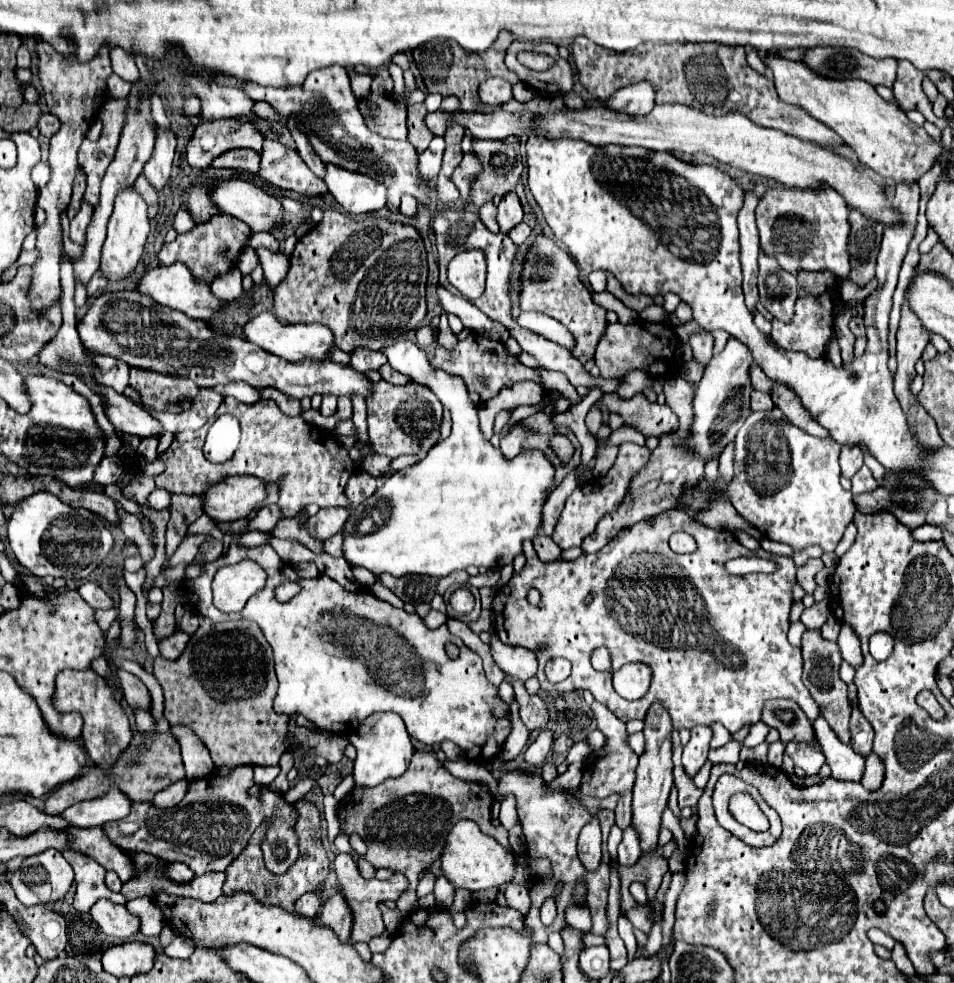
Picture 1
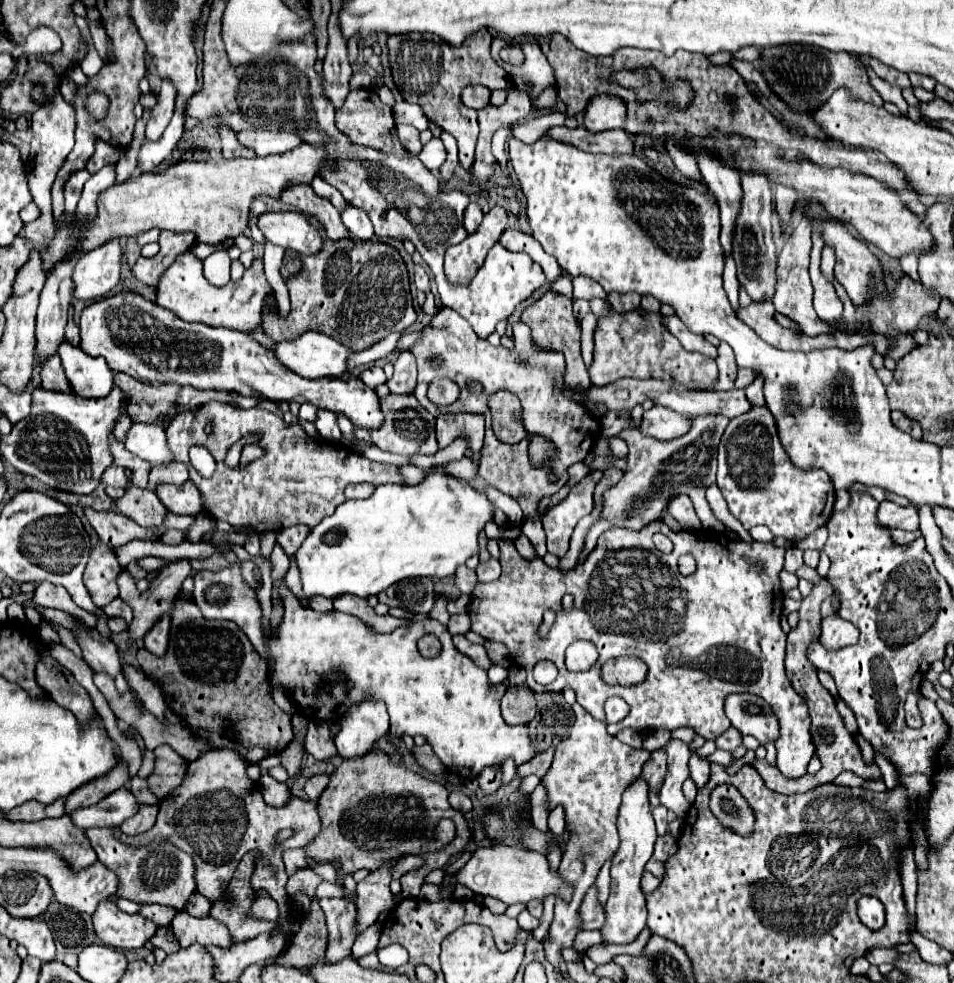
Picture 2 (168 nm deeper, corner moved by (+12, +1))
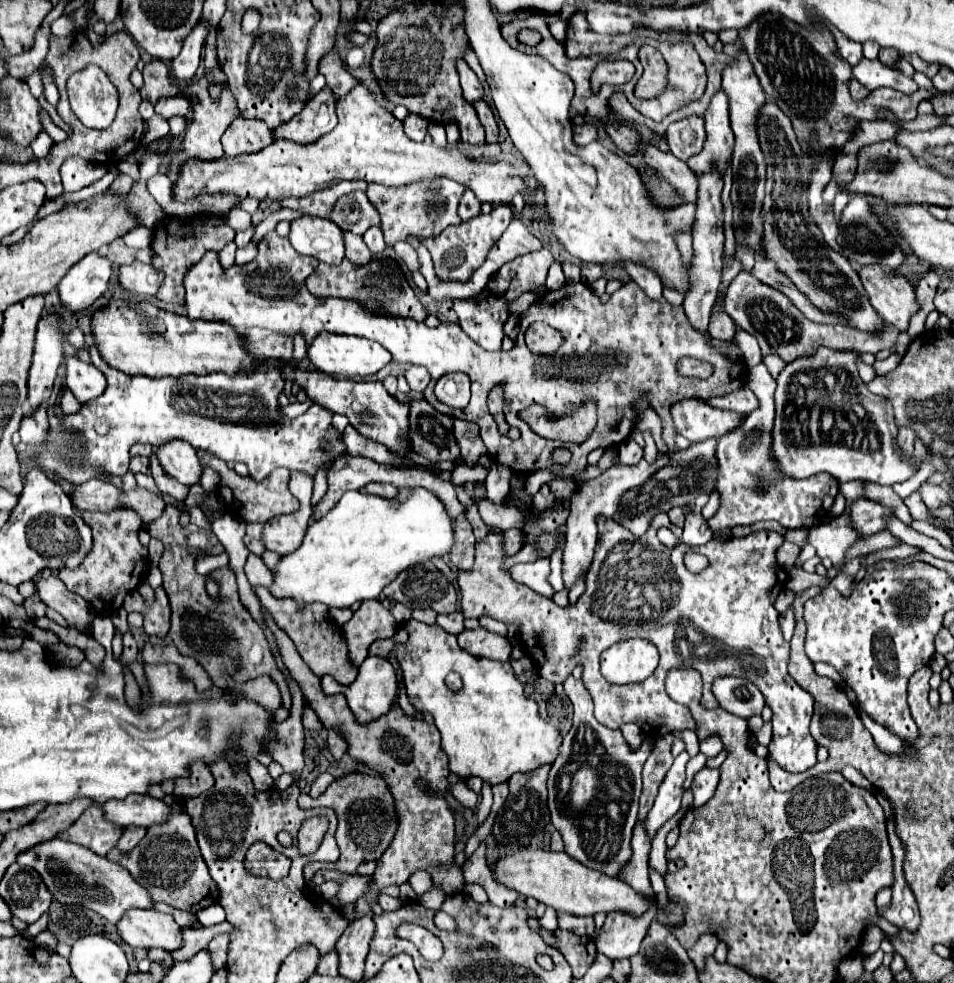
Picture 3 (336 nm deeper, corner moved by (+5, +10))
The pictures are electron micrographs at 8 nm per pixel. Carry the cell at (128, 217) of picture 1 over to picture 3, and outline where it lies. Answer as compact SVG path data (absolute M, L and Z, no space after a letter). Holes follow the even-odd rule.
M83 256L75 266L69 268L63 282L59 282L61 304L71 312L91 306L107 290L111 274L111 262L105 256Z

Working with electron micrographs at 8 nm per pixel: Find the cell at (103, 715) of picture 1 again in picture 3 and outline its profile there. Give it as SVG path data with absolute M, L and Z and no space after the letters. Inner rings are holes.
M129 794L123 800L107 800L101 804L103 814L117 826L151 826L163 822L169 814L169 806L149 794Z

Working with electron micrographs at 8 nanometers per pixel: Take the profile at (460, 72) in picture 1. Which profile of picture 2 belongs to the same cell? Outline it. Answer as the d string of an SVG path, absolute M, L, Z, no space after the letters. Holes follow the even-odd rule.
M476 31L470 39L464 39L460 47L436 39L434 35L390 35L388 37L388 61L394 85L400 89L404 101L422 107L424 115L458 139L460 165L468 171L474 163L474 147L478 139L476 111L464 107L460 93L466 85L488 85L490 89L508 89L510 79L506 71L490 57L492 35L488 31Z

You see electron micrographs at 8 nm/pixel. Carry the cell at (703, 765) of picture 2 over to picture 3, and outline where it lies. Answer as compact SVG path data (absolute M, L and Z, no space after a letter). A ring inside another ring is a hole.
M703 766L695 776L693 776L693 796L695 796L695 806L703 806L715 792L719 782L719 768L709 768Z

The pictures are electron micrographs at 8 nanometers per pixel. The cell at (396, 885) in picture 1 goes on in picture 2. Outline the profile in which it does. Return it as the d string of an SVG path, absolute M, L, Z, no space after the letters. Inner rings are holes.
M320 899L328 925L328 949L324 963L338 963L350 955L356 939L356 907L346 899Z

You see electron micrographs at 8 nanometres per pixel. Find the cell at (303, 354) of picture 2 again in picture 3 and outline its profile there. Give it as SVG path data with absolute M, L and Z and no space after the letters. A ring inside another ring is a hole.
M321 332L307 346L307 358L315 368L319 368L331 376L337 376L337 378L361 376L361 378L365 378L365 376L379 372L391 360L391 352L387 352L379 342L373 342L369 338Z

